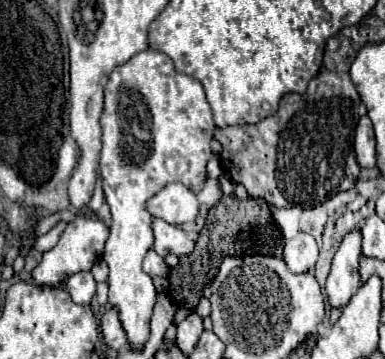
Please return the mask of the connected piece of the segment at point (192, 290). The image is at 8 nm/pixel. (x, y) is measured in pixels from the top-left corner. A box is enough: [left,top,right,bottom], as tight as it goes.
[168,194,284,310]

